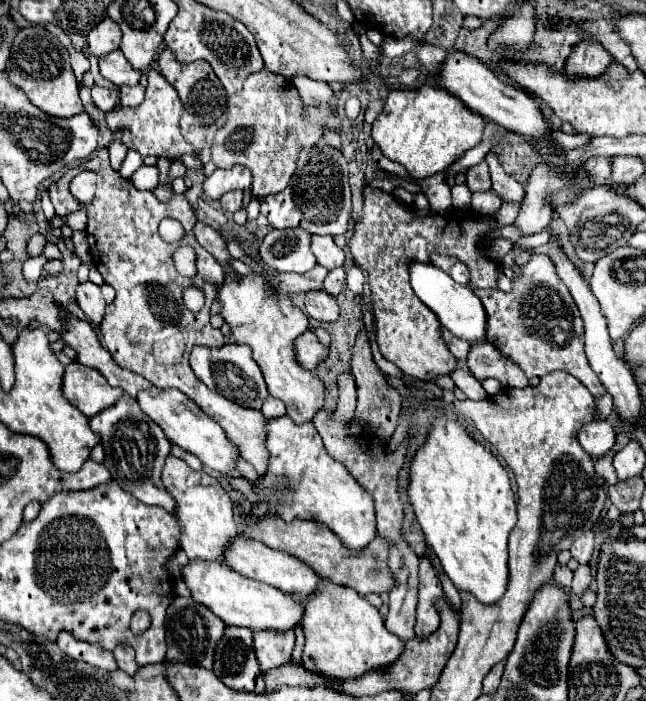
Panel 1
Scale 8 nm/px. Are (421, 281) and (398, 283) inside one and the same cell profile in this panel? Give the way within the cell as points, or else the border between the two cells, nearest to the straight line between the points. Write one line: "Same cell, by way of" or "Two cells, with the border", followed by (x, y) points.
Two cells, with the border (430, 262), (421, 262), (414, 258), (408, 261), (410, 285), (416, 297), (435, 313), (441, 326)

